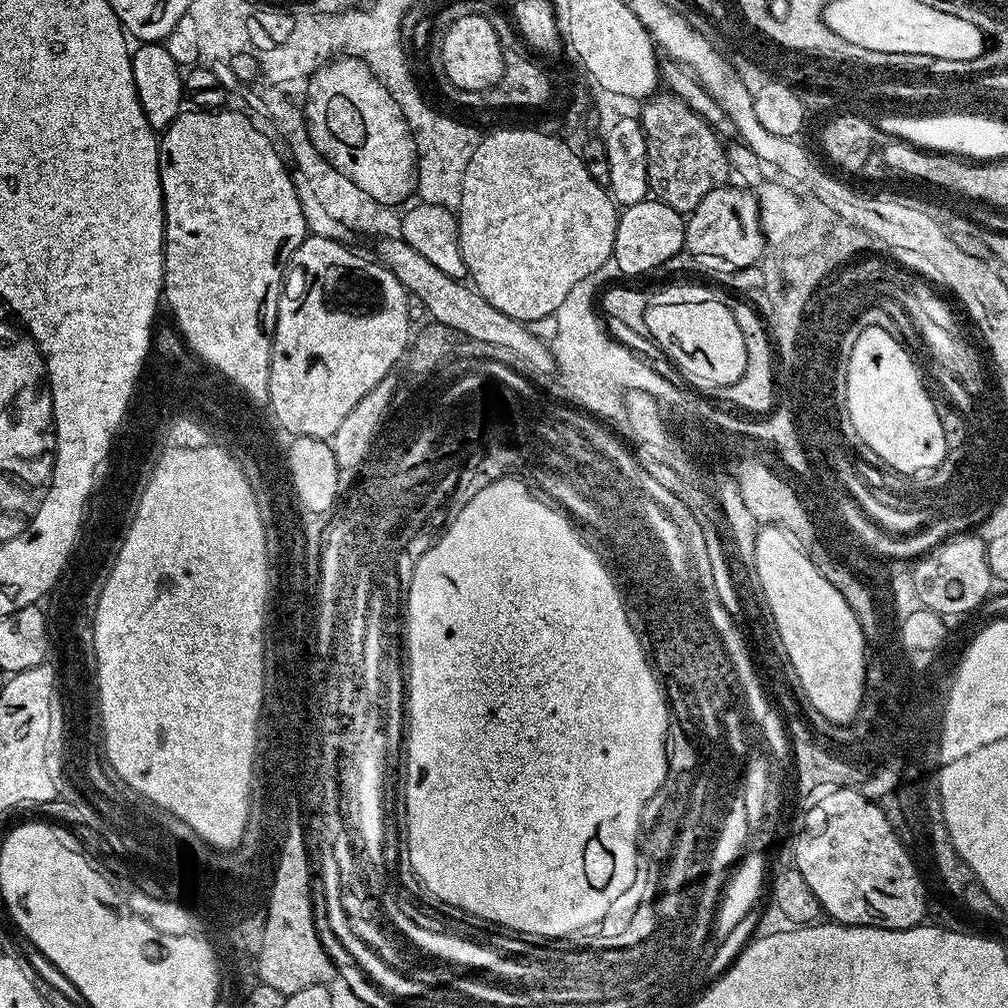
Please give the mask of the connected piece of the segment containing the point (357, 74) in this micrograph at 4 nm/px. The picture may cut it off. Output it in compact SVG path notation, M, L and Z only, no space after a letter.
M343 55L319 68L308 87L306 119L308 137L322 145L324 152L330 153L332 160L348 171L348 176L353 176L358 184L364 184L365 190L378 194L378 198L384 200L406 194L406 186L412 182L412 154L416 143L398 102L394 102L390 90L382 86L380 79L364 65L363 60Z

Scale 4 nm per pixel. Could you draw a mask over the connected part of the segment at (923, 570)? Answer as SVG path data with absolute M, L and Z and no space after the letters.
M961 534L947 539L911 565L910 579L917 598L923 607L937 612L941 618L960 616L963 612L974 611L976 607L979 609L993 591L994 577L988 565L988 545L972 535Z

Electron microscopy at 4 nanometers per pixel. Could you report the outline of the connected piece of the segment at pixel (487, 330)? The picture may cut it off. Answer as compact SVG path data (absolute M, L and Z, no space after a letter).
M400 237L377 239L375 244L377 252L375 255L379 263L394 273L405 292L418 294L418 298L422 298L427 315L432 320L447 321L447 325L460 331L466 340L487 342L493 346L514 350L514 354L530 362L534 370L553 371L552 352L548 349L551 347L545 341L530 334L525 321L510 318L510 314L502 314L502 310L498 310L498 306L490 306L490 302L486 302L486 298L482 298L475 287L442 274L438 266L433 266L427 258L422 258L422 254L414 250L414 246L410 246Z

